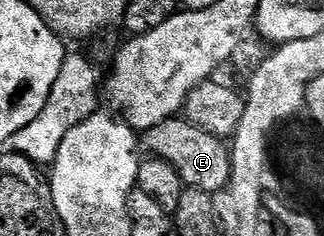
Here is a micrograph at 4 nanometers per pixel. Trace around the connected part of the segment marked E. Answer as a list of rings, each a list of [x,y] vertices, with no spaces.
[[[175,118],[160,122],[160,126],[152,126],[144,134],[144,148],[146,148],[151,157],[167,160],[169,164],[175,168],[180,174],[183,185],[186,188],[195,188],[196,190],[204,190],[211,194],[222,194],[230,187],[230,157],[231,149],[224,143],[223,137],[214,136],[208,129],[202,129],[198,125],[194,125],[192,121],[185,118]]]

